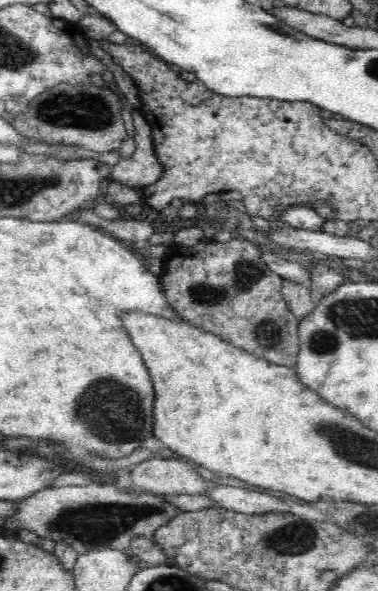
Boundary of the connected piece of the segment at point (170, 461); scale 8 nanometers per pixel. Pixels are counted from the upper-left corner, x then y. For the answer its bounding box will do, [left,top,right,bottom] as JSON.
[132,457,210,495]

